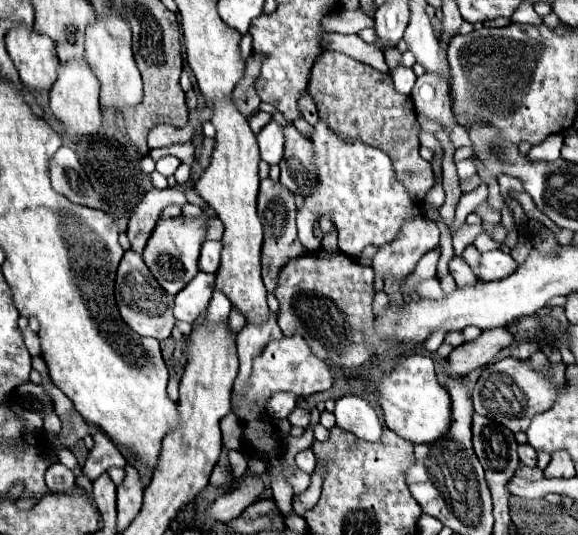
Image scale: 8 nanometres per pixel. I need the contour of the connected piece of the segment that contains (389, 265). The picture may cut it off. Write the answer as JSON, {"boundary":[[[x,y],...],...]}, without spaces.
{"boundary":[[[425,217],[407,219],[401,227],[399,237],[375,253],[373,271],[381,277],[391,275],[395,279],[403,279],[415,269],[417,261],[437,245],[439,227],[435,221],[429,221]]]}

